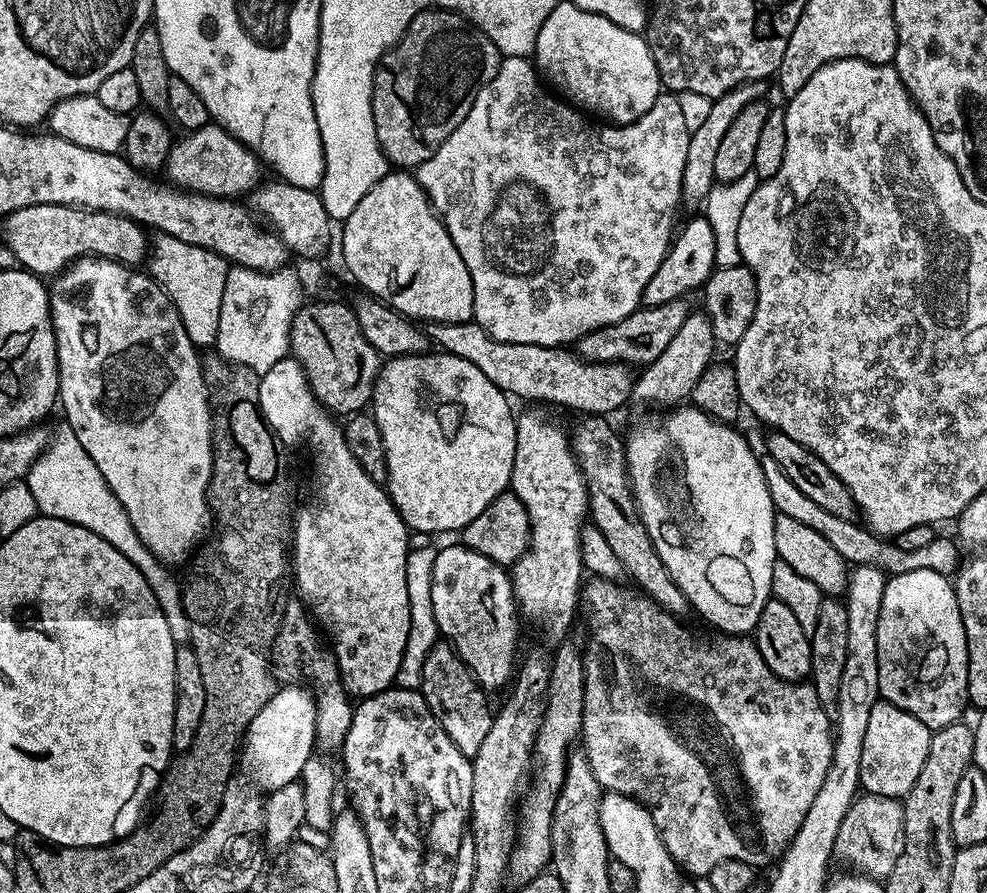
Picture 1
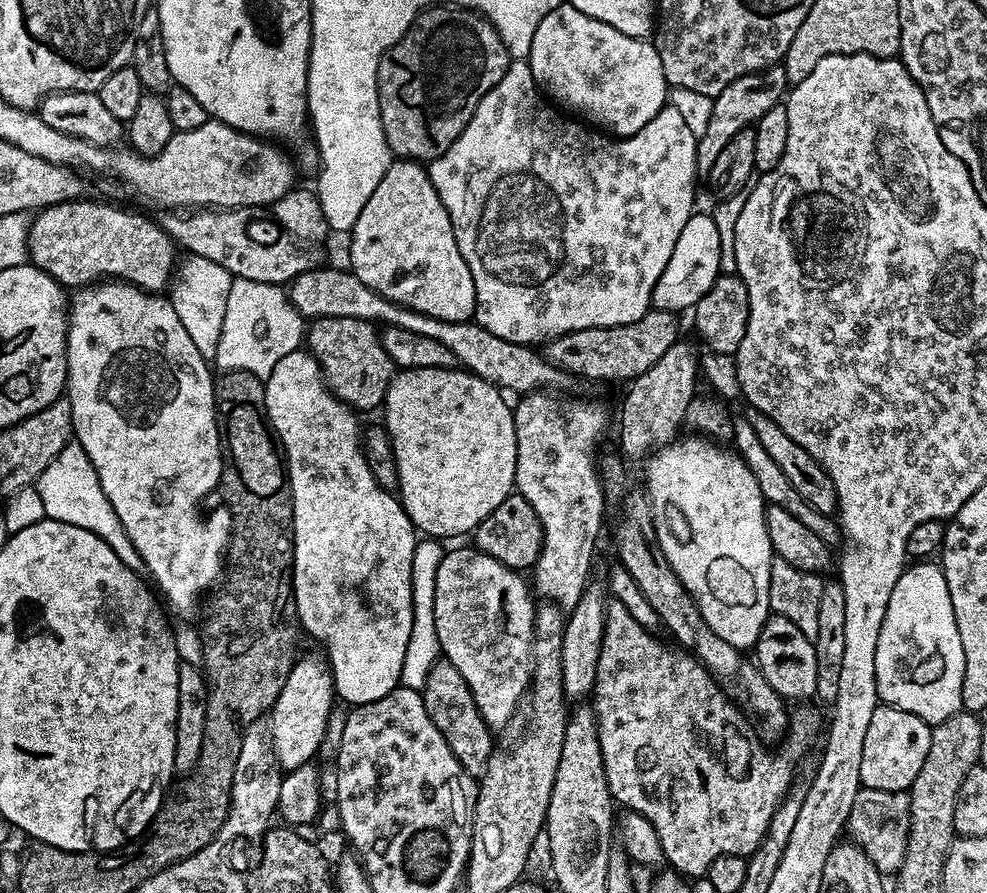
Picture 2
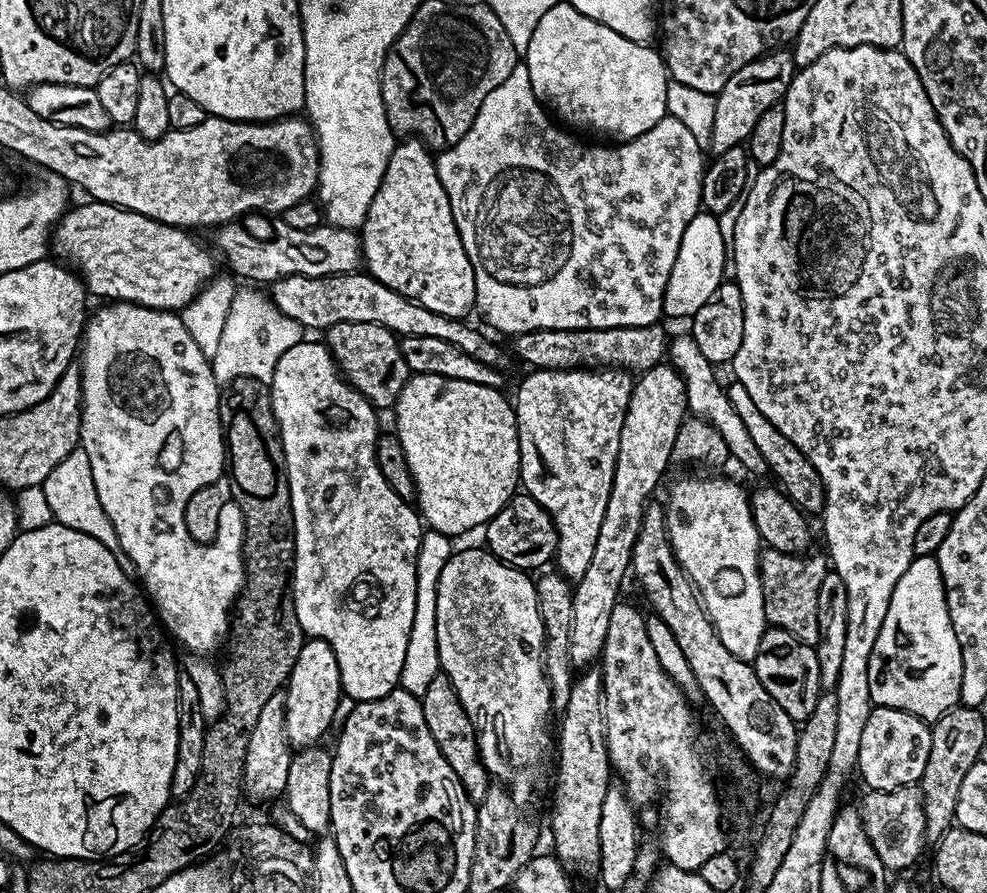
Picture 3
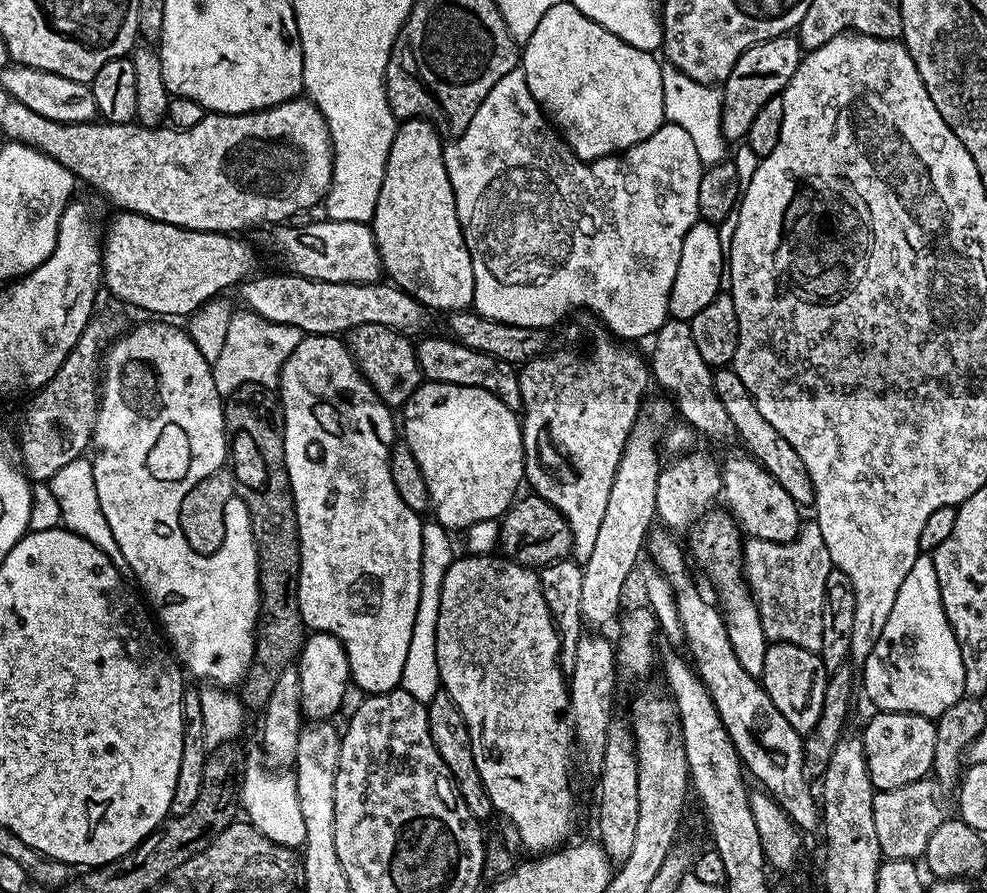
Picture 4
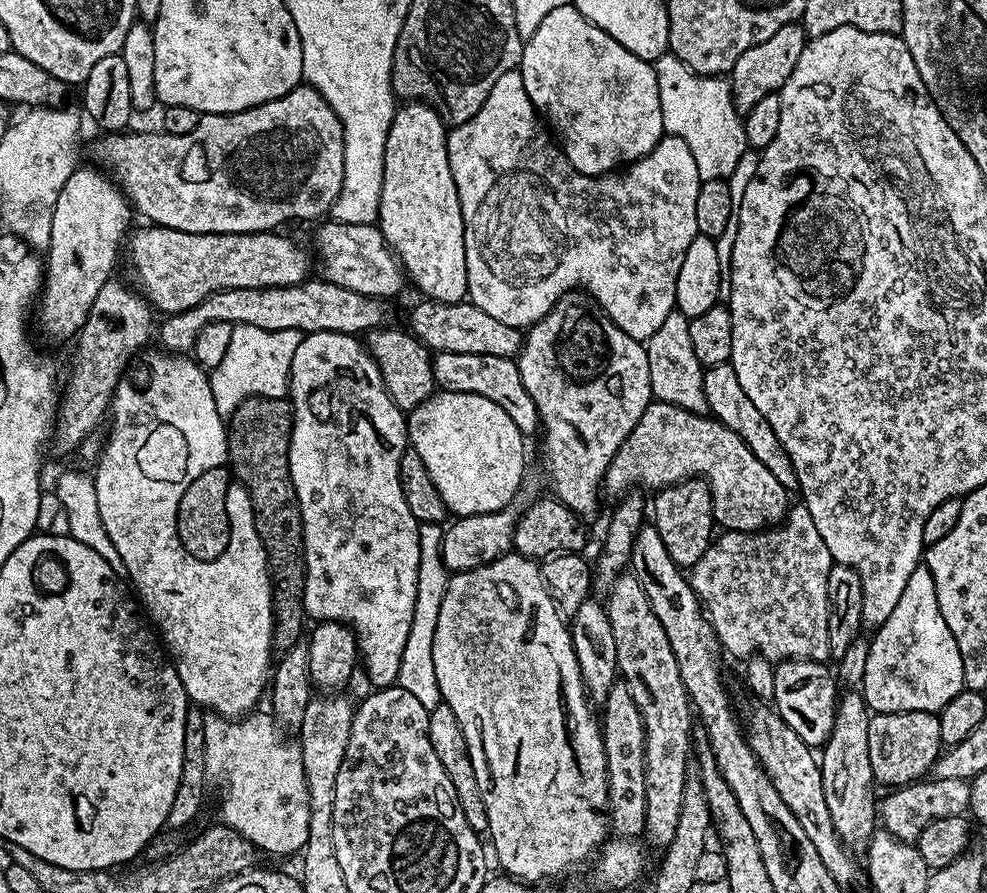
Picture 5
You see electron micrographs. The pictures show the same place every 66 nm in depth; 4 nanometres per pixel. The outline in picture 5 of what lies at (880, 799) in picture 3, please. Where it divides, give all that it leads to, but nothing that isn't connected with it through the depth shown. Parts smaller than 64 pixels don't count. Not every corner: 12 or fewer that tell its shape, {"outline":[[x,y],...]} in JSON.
{"outline":[[925,778],[878,804],[883,831],[915,844],[938,818],[963,816],[970,783]]}

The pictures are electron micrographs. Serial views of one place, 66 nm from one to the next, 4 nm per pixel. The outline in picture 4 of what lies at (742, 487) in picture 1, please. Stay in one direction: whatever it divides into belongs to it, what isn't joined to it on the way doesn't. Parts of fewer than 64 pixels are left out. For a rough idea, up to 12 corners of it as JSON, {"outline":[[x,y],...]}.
{"outline":[[727,511],[695,529],[696,556],[720,591],[746,674],[764,674],[769,641],[742,571],[742,529]]}

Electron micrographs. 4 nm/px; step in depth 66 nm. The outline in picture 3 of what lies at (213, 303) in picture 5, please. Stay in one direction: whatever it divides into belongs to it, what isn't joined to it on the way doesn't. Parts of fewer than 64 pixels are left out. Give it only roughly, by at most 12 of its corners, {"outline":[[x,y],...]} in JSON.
{"outline":[[364,270],[287,276],[270,299],[304,330],[374,322],[442,338],[492,368],[503,350]]}

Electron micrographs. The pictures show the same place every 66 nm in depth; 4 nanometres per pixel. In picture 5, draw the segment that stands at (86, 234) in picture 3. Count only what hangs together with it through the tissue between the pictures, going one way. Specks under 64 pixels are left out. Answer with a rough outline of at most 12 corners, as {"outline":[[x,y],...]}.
{"outline":[[144,226],[126,260],[160,314],[309,279],[271,232]]}

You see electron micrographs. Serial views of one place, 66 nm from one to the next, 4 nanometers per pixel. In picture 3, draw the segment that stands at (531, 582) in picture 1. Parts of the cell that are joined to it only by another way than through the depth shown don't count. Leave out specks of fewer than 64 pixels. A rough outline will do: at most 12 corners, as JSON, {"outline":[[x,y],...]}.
{"outline":[[541,368],[516,388],[520,484],[586,574],[634,383]]}

